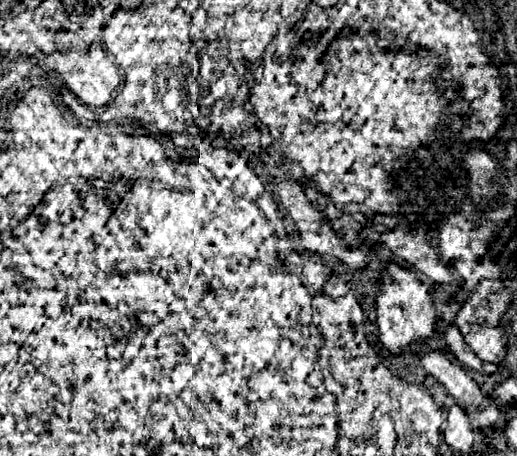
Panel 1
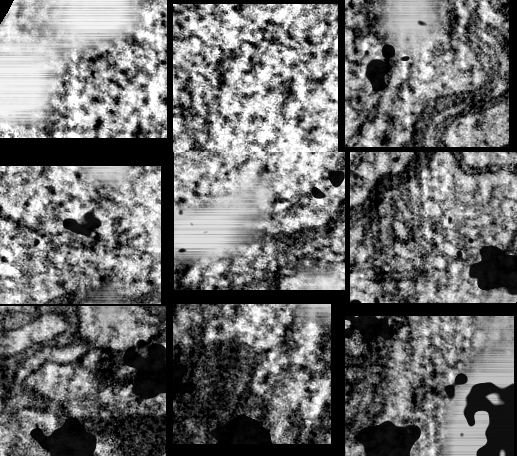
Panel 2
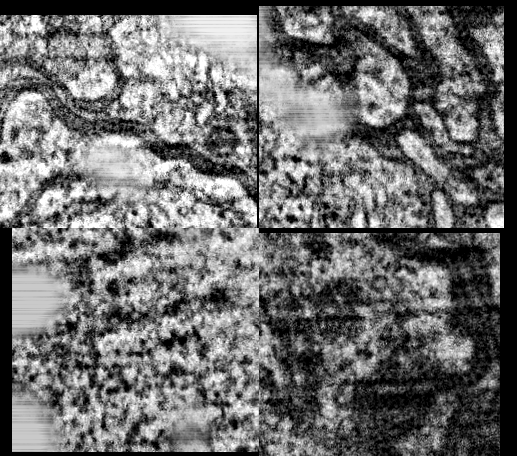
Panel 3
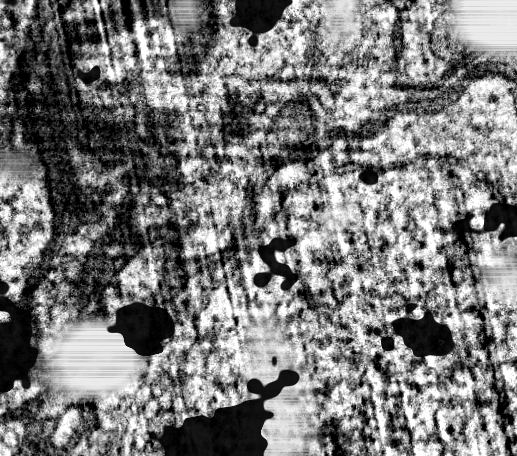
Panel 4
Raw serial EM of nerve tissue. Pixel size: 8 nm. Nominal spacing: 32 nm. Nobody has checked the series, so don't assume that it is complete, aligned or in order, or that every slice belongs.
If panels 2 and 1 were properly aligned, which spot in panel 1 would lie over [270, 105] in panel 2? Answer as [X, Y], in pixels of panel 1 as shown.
[137, 276]

